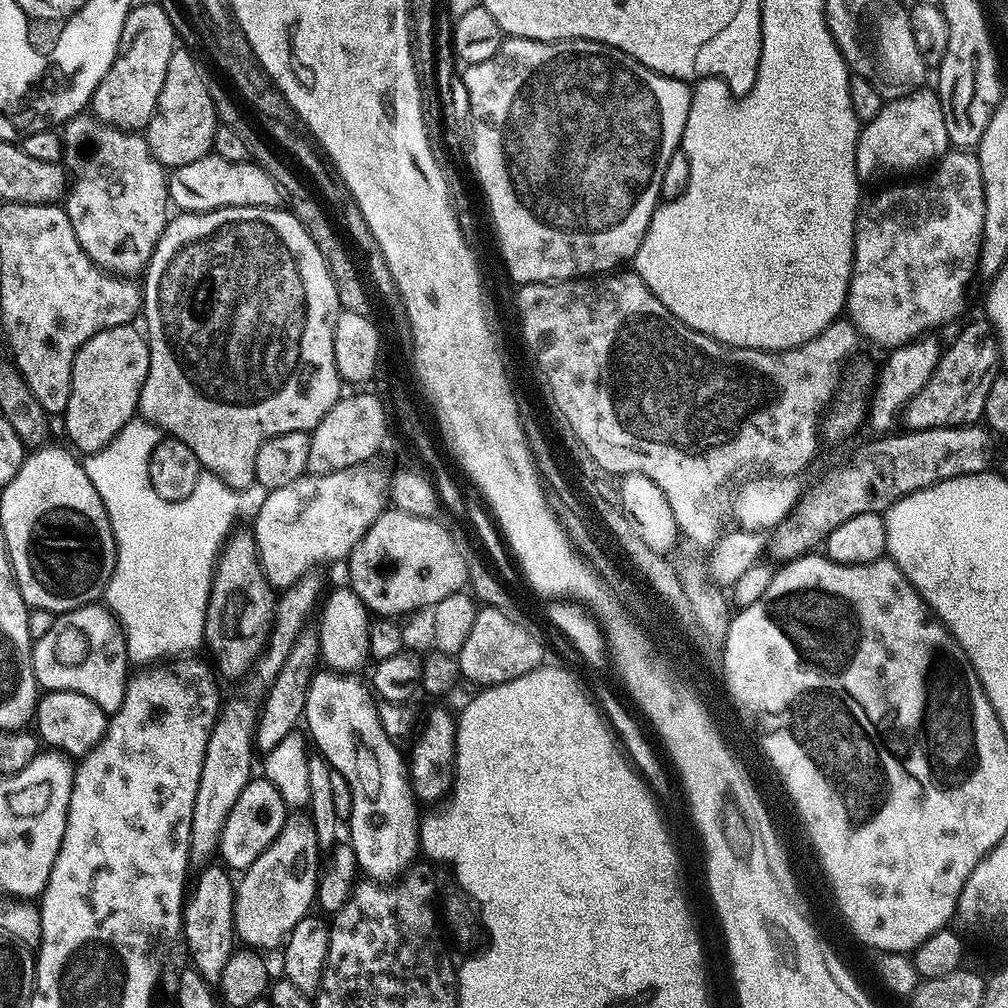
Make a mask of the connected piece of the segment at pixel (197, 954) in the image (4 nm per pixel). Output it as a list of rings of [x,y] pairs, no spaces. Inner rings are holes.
[[[223,867],[208,868],[200,880],[200,889],[196,892],[196,901],[191,901],[186,912],[186,925],[183,937],[188,938],[188,952],[192,955],[191,967],[201,975],[206,983],[219,985],[223,971],[234,951],[232,940],[237,939],[236,921],[232,918],[234,907],[234,880]]]

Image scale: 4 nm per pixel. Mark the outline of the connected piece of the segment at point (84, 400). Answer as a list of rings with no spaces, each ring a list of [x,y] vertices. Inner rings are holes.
[[[132,324],[114,326],[94,334],[76,352],[72,367],[73,388],[71,402],[62,414],[68,436],[84,451],[91,454],[109,444],[137,415],[140,395],[148,373],[153,371],[154,359],[148,353],[150,344]]]

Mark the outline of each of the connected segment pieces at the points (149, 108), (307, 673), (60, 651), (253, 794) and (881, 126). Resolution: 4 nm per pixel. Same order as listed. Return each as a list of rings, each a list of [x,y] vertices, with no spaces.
[[[137,3],[126,18],[124,30],[130,35],[96,88],[90,108],[101,124],[136,134],[147,129],[152,115],[156,113],[158,100],[166,82],[166,68],[170,66],[172,55],[176,53],[178,41],[171,18],[156,4]]]
[[[308,632],[298,635],[290,647],[287,659],[282,670],[275,677],[272,690],[269,692],[264,704],[264,712],[257,719],[257,727],[254,732],[255,745],[264,752],[271,751],[299,725],[304,715],[305,700],[308,698],[308,689],[316,674],[316,669],[321,663],[320,639],[317,635],[308,635]]]
[[[93,602],[53,620],[44,645],[32,654],[37,685],[49,692],[77,692],[94,701],[104,713],[117,712],[130,679],[130,661],[124,629],[115,613],[103,603]]]
[[[265,778],[249,780],[242,794],[238,794],[238,802],[234,802],[234,810],[230,810],[230,818],[226,818],[226,826],[220,835],[218,852],[221,857],[224,855],[223,863],[229,869],[248,868],[258,858],[258,854],[265,852],[270,842],[274,842],[285,819],[286,805],[275,785]]]
[[[915,90],[908,95],[896,99],[889,99],[879,112],[871,117],[872,120],[860,129],[860,141],[856,144],[856,170],[861,177],[868,178],[871,172],[879,168],[916,168],[919,164],[931,165],[939,161],[950,145],[946,134],[946,122],[944,121],[944,106],[940,102],[939,95],[935,91],[922,92]]]

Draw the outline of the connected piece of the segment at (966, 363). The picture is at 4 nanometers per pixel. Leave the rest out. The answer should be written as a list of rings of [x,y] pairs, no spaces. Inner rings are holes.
[[[981,318],[977,324],[968,324],[960,332],[960,337],[945,350],[936,361],[936,369],[926,386],[914,396],[903,409],[902,417],[913,432],[931,428],[958,428],[972,426],[983,417],[986,394],[998,372],[996,360],[1001,359],[997,337],[987,319]]]

